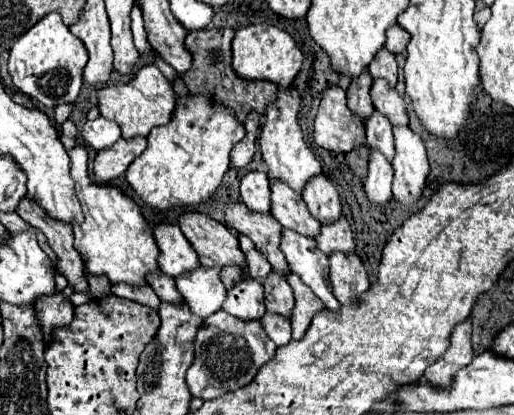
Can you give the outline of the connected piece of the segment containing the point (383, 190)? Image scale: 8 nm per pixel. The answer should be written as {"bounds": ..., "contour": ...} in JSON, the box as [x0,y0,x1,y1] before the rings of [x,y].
{"bounds":[363,148,393,204],"contour":[[[371,148],[369,172],[367,172],[367,178],[363,180],[363,186],[365,186],[369,200],[379,202],[379,204],[389,202],[393,198],[391,182],[393,182],[391,162],[377,148]]]}

